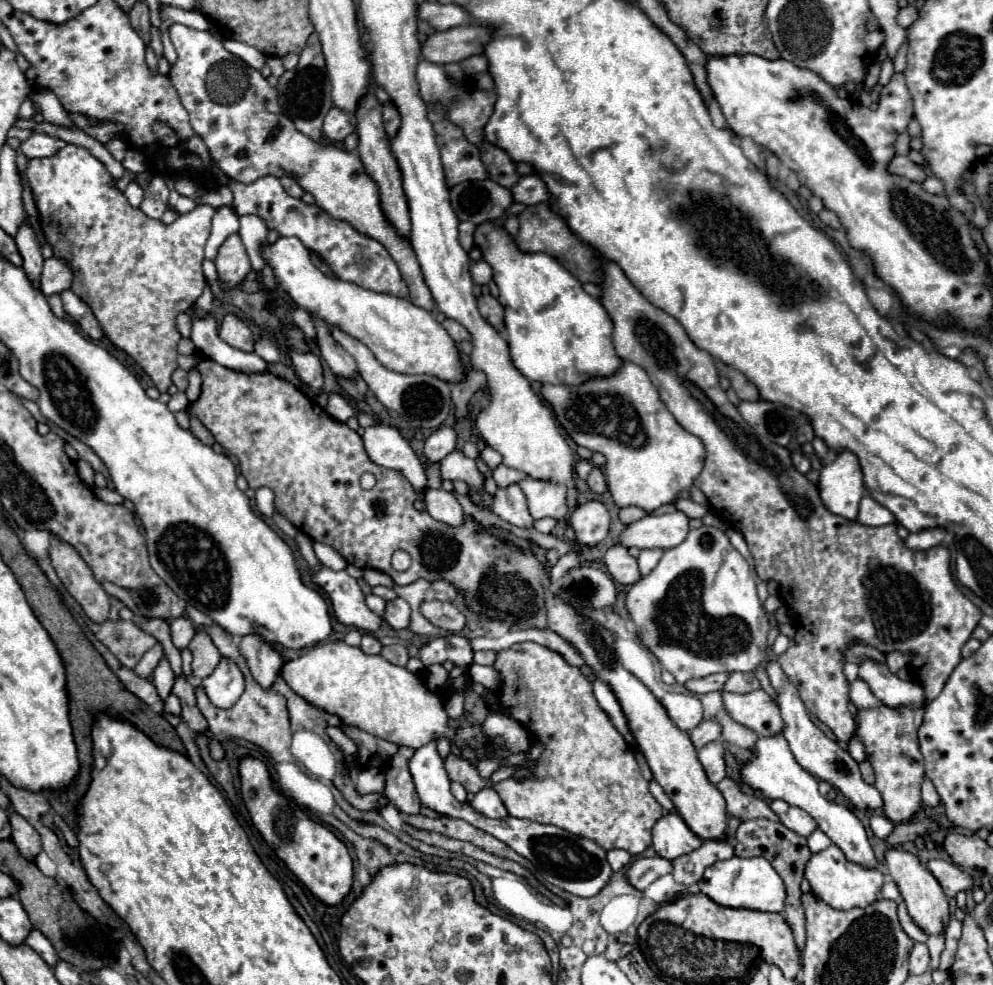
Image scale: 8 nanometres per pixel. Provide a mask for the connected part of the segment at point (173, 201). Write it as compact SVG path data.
M174 188L170 190L170 200L168 200L168 208L178 212L178 214L186 214L190 210L196 208L196 204L190 198L184 198L182 194L178 194Z

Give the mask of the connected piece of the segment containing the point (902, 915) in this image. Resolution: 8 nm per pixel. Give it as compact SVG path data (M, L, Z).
M898 900L898 918L900 918L900 924L902 924L902 930L914 940L914 942L926 942L928 940L928 934L924 934L914 922L912 922L912 918L908 916L908 912L906 912L906 906L904 906L904 902L902 900Z

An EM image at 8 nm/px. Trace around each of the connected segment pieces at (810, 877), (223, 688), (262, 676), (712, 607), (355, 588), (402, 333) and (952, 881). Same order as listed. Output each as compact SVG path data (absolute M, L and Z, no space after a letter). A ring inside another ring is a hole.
M830 844L826 850L810 856L804 866L804 878L810 882L812 892L836 910L848 910L854 906L868 906L876 902L878 892L884 884L884 876L878 868L864 868L850 862L836 844Z
M222 658L216 670L202 680L202 688L206 690L210 702L222 710L232 708L244 692L244 678L236 664L228 658Z
M250 634L242 638L240 652L248 662L252 678L262 688L272 688L282 666L282 656L278 654L278 650L272 644L266 644L264 640L260 640L258 636Z
M702 526L698 530L690 530L686 540L676 546L676 548L670 548L662 554L658 566L648 574L648 576L642 576L626 594L626 610L630 614L630 618L634 620L636 628L638 628L638 638L640 642L660 660L662 668L668 668L668 672L676 678L676 682L686 682L690 678L700 678L700 676L708 676L708 674L714 674L714 672L754 672L760 664L766 664L768 662L768 632L770 632L770 622L768 622L768 616L766 612L762 610L762 604L758 600L758 594L756 594L756 576L750 568L750 564L740 556L740 552L730 544L728 536L724 530L716 528L716 526Z
M324 566L312 580L328 594L338 622L356 626L362 632L376 632L382 626L382 618L364 604L364 594L358 582L348 576L346 570L334 572Z
M280 236L276 242L266 242L260 250L266 266L272 268L274 272L274 280L276 284L284 290L284 294L302 310L314 314L316 318L324 320L330 326L340 328L342 332L354 336L356 340L360 340L362 344L366 344L370 348L370 352L374 354L374 358L384 364L388 370L400 372L400 374L430 374L430 376L440 376L440 380L448 380L448 382L462 382L464 372L462 372L462 364L460 364L460 356L458 356L458 348L454 344L454 340L448 336L448 332L434 320L432 312L412 304L410 300L392 296L388 292L372 292L368 288L362 288L354 282L346 282L340 280L336 276L328 276L324 274L314 262L310 252L304 248L304 244L298 238L284 238Z
M940 858L930 860L930 862L926 862L926 868L940 882L946 896L956 896L958 890L970 890L974 884L972 876L968 872L964 872L962 868L958 868L952 862L946 862L946 860L940 860Z

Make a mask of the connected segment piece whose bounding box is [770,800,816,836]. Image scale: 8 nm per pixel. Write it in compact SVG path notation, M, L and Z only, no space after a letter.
M772 800L770 808L786 828L794 830L800 836L808 836L810 832L816 830L816 820L810 814L806 814L800 808L794 808L794 806L786 804L784 800Z

